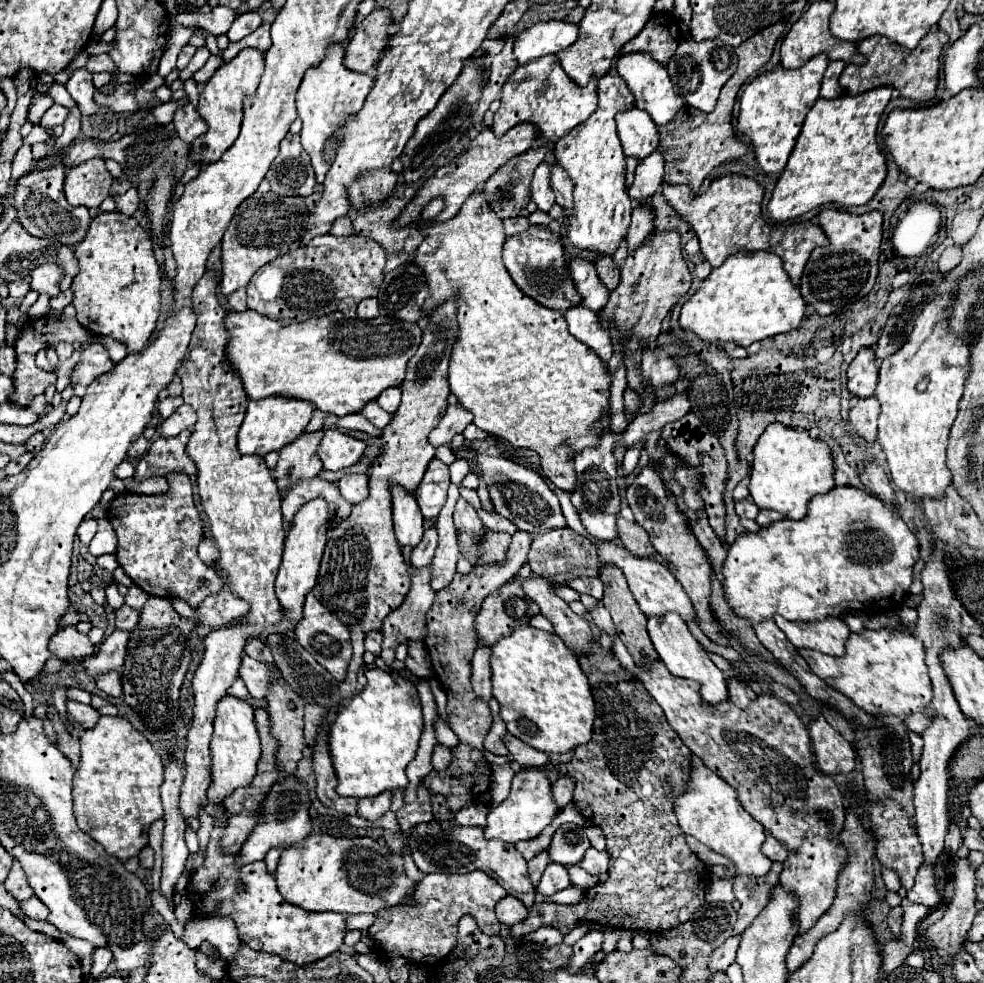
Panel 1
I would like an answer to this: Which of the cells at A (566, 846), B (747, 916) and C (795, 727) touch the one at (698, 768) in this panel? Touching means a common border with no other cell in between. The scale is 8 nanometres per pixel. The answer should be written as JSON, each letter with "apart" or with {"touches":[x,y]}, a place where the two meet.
{"A":"apart","B":{"touches":[763,876]},"C":{"touches":[730,786]}}

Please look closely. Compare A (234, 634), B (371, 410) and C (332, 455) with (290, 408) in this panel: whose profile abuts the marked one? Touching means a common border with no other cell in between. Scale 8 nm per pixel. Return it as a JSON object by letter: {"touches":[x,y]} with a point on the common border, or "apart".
{"A":{"touches":[237,434]},"B":"apart","C":"apart"}

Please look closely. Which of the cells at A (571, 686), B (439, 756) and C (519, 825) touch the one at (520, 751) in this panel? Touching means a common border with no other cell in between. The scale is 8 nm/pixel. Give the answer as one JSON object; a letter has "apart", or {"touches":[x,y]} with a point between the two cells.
{"A":{"touches":[527,743]},"B":"apart","C":{"touches":[534,766]}}

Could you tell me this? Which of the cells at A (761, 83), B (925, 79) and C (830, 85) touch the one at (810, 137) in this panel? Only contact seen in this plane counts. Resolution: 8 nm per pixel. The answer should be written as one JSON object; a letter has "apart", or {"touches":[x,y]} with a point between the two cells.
{"A":{"touches":[797,137]},"B":{"touches":[870,89]},"C":{"touches":[831,98]}}

